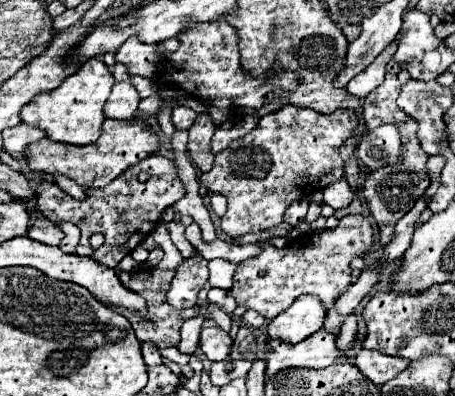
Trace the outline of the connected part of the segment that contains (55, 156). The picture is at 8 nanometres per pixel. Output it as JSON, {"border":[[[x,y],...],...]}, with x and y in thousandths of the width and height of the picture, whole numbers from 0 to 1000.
{"border":[[[231,301],[222,346],[200,366],[147,366],[147,361],[121,361],[108,346],[95,346],[90,356],[64,366],[59,402],[68,427],[95,432],[95,437],[134,437],[152,452],[160,452],[178,472],[231,472],[240,467],[257,442],[266,442],[279,422],[297,417],[305,402],[319,402],[349,381],[349,346],[323,321],[310,301],[284,301],[284,306],[257,306],[257,301]]]}

